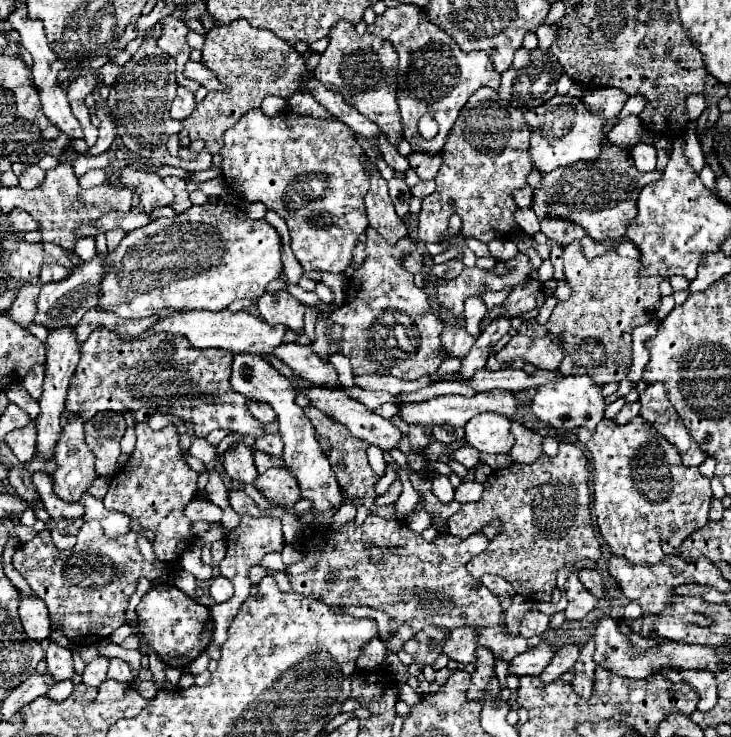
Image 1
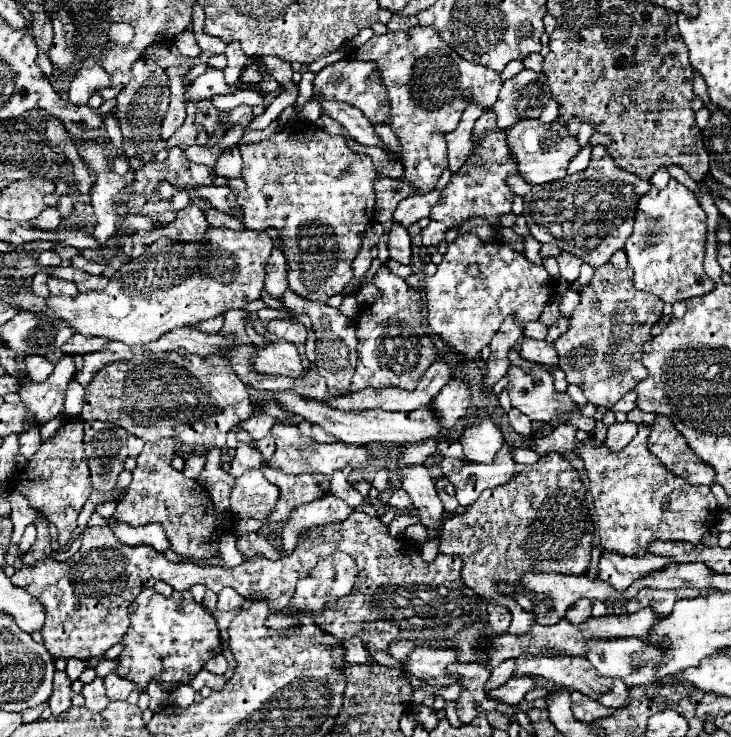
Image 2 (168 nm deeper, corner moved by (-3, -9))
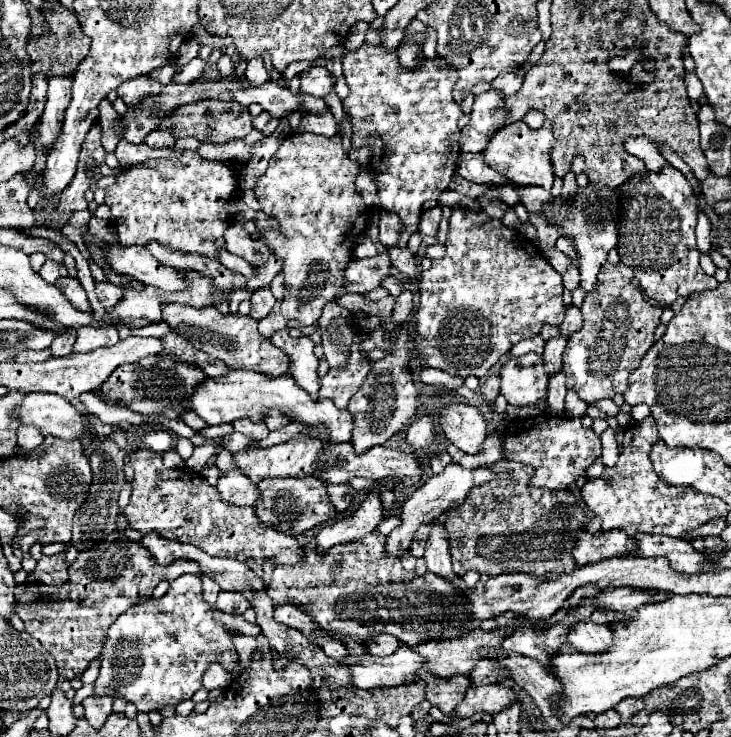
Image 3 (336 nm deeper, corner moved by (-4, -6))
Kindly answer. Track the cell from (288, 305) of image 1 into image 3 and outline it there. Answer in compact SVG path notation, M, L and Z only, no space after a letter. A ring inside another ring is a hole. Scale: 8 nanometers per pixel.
M282 329L280 333L274 333L270 337L272 345L276 345L290 361L288 375L300 385L314 401L318 399L318 357L314 355L314 343L310 337L290 337L290 329Z

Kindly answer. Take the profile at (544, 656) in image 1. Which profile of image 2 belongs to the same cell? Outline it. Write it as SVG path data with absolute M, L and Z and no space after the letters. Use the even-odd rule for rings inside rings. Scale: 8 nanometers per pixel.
M513 676L509 682L491 692L491 698L497 698L509 706L517 706L523 696L535 688L535 676Z

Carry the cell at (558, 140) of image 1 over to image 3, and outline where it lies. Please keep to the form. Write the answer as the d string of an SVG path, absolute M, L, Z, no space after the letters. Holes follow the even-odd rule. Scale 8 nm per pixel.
M546 120L544 127L538 131L528 129L528 125L524 121L512 123L502 127L496 137L490 139L490 143L484 149L484 161L498 171L500 175L504 175L508 181L516 183L516 185L540 185L544 189L550 189L554 183L552 177L552 163L550 163L550 149L552 149L552 125Z

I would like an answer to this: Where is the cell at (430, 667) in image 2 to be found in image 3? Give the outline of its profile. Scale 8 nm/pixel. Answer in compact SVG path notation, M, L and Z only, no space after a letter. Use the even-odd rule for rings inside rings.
M400 645L398 651L388 655L388 657L372 657L368 653L364 653L360 657L348 655L340 663L350 669L352 683L358 689L376 689L376 687L382 687L382 685L404 685L404 683L410 683L410 681L414 681L414 673L422 667L420 657L416 657L416 653L412 653L412 649L408 645Z

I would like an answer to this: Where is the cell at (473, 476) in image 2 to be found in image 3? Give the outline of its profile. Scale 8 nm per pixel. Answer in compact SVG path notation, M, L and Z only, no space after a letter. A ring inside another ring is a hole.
M450 463L440 475L432 475L426 483L422 483L400 507L398 517L402 519L402 525L396 527L388 537L386 537L386 553L392 557L402 557L404 551L410 549L410 543L414 539L414 533L420 525L428 525L434 519L438 519L446 509L462 505L466 499L468 491L474 485L482 485L492 479L492 473L488 473L488 467L478 467L478 469L464 469L458 463Z

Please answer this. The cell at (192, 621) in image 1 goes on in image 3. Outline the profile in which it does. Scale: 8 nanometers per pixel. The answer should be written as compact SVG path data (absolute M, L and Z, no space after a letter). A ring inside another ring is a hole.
M182 575L170 583L168 593L160 598L149 597L146 603L138 603L124 611L114 625L110 625L102 653L100 653L100 675L94 683L94 695L124 697L134 703L138 713L160 711L166 705L178 705L202 687L202 675L210 663L218 661L228 673L236 671L238 653L232 643L232 631L214 621L212 609L202 599L202 581L196 575Z

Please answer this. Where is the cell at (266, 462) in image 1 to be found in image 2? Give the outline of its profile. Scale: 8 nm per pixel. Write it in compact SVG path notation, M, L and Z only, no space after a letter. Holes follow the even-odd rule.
M263 464L261 470L263 470L265 478L271 484L279 486L279 490L281 490L279 504L275 506L275 512L271 514L271 522L283 522L283 520L287 520L289 512L295 506L313 502L323 496L323 492L319 492L319 484L315 484L315 480L311 480L309 474L293 476L293 474L283 472L281 468L275 468L269 464Z

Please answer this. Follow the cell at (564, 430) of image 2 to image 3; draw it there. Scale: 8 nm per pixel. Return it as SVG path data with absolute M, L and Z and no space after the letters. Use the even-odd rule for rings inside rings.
M540 413L536 417L510 421L504 429L502 459L534 467L534 475L530 479L532 487L546 487L552 491L568 489L578 477L586 473L586 469L598 457L600 457L600 437L592 429L584 429L580 419Z

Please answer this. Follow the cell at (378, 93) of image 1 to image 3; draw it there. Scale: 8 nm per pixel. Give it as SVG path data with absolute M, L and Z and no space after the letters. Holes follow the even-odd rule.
M316 65L300 73L300 91L306 95L326 97L332 87L334 87L334 77L328 73L326 67Z

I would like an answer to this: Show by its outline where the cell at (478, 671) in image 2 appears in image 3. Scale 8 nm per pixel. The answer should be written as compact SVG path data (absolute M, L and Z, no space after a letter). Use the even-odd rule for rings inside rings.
M420 669L420 675L416 675L416 681L426 683L426 699L430 705L438 707L444 715L450 715L452 709L464 699L464 689L470 687L470 681L466 675L456 675L448 679L438 679Z

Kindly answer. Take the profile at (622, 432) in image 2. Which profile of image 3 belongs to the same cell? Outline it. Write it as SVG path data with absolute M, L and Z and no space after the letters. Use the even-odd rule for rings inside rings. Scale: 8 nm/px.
M606 429L602 435L602 463L604 467L610 467L618 459L618 443L616 443L616 433L612 429Z

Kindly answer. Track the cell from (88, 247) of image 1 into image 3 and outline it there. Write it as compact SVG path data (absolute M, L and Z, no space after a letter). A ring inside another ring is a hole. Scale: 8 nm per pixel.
M46 261L44 265L42 265L42 269L40 269L40 275L48 281L48 283L56 283L56 279L60 279L60 277L66 277L66 267L62 265L62 263L54 263L54 261Z

